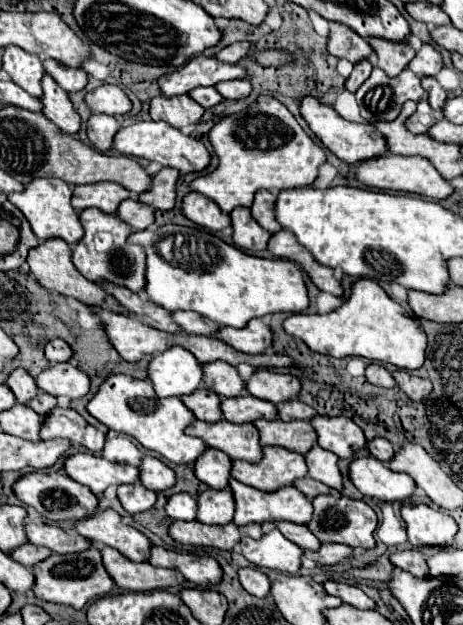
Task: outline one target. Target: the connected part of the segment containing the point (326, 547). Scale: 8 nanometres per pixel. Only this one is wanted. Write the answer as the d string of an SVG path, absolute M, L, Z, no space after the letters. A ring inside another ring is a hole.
M322 543L318 551L306 551L304 555L310 557L310 559L314 559L316 563L334 565L334 563L350 557L352 555L352 547L340 545L340 543Z

